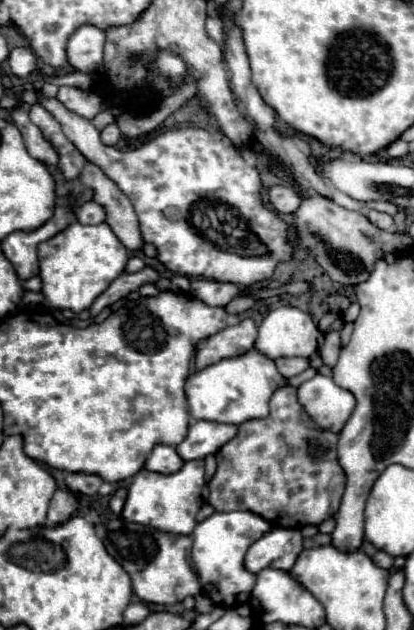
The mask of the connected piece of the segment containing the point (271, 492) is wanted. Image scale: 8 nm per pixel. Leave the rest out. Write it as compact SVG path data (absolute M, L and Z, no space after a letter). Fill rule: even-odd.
M278 388L270 398L270 414L262 420L248 420L240 424L236 438L216 452L218 470L210 480L208 502L218 512L230 510L250 510L266 518L272 526L280 528L302 528L306 524L320 524L322 520L334 516L340 506L340 498L346 484L346 474L338 464L336 454L338 436L330 430L318 428L304 412L296 400L296 388Z

